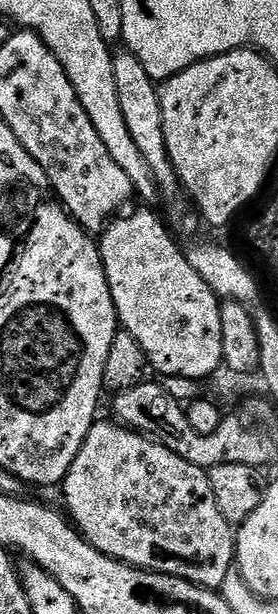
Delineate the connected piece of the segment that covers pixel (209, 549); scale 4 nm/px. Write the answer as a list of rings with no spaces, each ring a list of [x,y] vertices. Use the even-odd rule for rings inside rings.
[[[99,419],[89,431],[89,435],[85,435],[85,443],[81,443],[81,451],[77,451],[77,459],[73,459],[73,463],[65,475],[61,492],[63,492],[63,501],[67,504],[66,512],[69,514],[70,520],[77,526],[83,538],[106,557],[112,557],[126,565],[132,565],[135,569],[148,569],[150,573],[173,575],[185,579],[191,585],[200,585],[203,589],[219,591],[222,590],[225,583],[225,575],[233,572],[233,566],[237,561],[235,556],[237,533],[229,523],[229,519],[225,519],[225,515],[221,515],[221,507],[217,507],[217,499],[213,499],[213,487],[209,487],[207,474],[208,470],[189,463],[189,459],[181,459],[181,455],[169,451],[169,447],[165,447],[160,441],[144,437],[143,434],[136,433],[134,429],[128,429],[126,425],[118,424],[114,420]]]

